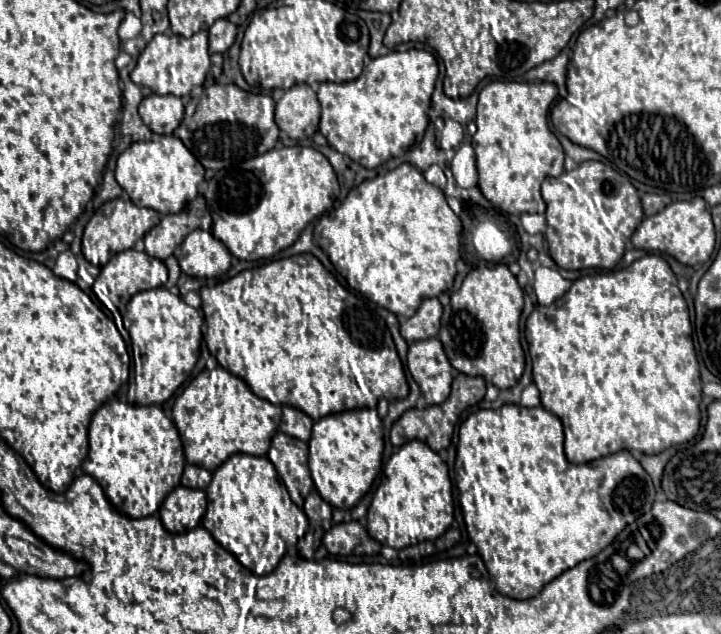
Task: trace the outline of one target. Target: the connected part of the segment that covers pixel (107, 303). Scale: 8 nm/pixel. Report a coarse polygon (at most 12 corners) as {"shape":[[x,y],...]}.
{"shape":[[124,250],[100,273],[92,291],[112,313],[128,346],[121,315],[142,290],[164,286],[164,262]]}

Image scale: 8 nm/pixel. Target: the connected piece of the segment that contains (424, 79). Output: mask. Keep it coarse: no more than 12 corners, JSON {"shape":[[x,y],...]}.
{"shape":[[424,50],[320,84],[320,134],[378,168],[422,140],[436,78]]}

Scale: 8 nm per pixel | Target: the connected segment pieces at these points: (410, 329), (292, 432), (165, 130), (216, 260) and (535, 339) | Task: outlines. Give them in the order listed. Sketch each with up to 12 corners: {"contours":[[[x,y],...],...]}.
{"contours":[[[428,298],[402,322],[406,342],[434,338],[442,304]],[[282,406],[280,430],[308,442],[312,418],[292,406]],[[152,94],[138,110],[156,134],[172,134],[184,116],[182,100]],[[194,230],[180,246],[190,278],[218,278],[230,268],[228,248]],[[660,254],[526,320],[534,384],[586,464],[700,430]]]}

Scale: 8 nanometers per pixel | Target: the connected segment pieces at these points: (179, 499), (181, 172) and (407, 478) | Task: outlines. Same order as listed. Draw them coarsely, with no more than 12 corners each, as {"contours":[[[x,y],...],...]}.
{"contours":[[[178,486],[158,516],[182,534],[202,522],[206,492]],[[176,136],[134,142],[116,180],[136,206],[176,214],[204,166]],[[426,442],[384,466],[368,534],[406,548],[454,520],[448,466]]]}

